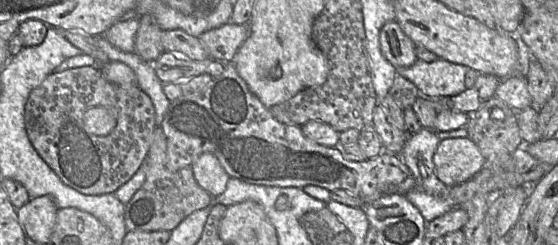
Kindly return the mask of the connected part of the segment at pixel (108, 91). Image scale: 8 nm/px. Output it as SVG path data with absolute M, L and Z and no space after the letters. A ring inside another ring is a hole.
M98 65L67 69L48 75L30 92L25 105L24 119L29 141L42 160L64 184L85 195L114 193L129 181L147 159L156 129L155 108L151 98L138 86L123 88L108 81ZM94 107L106 107L115 111L117 123L110 134L97 136L86 130L84 113Z

